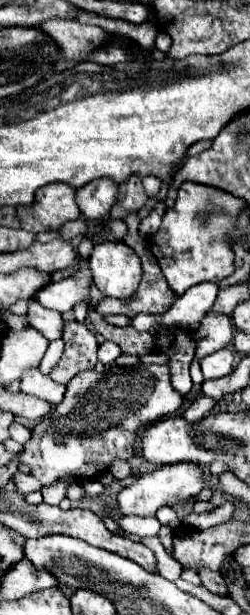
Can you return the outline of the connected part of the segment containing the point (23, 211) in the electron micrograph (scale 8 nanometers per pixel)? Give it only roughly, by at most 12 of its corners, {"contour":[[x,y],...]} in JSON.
{"contour":[[52,183],[16,211],[22,229],[54,231],[80,217],[76,189]]}

